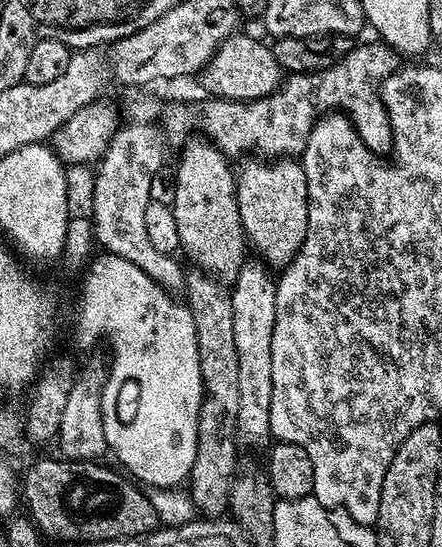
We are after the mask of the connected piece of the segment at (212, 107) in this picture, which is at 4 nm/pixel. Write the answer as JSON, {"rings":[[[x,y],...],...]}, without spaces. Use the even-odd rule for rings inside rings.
{"rings":[[[383,40],[368,42],[365,46],[356,46],[345,58],[333,61],[324,70],[316,70],[312,74],[288,74],[272,94],[265,98],[255,98],[252,102],[235,102],[229,98],[209,97],[204,106],[204,115],[200,118],[200,110],[196,106],[172,106],[163,111],[162,130],[169,139],[184,140],[193,133],[199,124],[204,131],[203,137],[212,145],[217,146],[229,159],[235,160],[239,154],[244,156],[263,156],[275,160],[285,156],[300,156],[304,153],[304,143],[308,141],[313,126],[318,119],[329,112],[343,112],[352,127],[360,134],[360,138],[376,154],[388,156],[392,153],[392,119],[380,99],[380,87],[390,75],[401,69],[402,62],[395,50],[386,45]]]}

